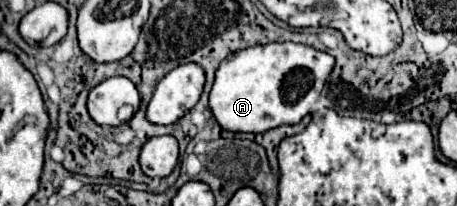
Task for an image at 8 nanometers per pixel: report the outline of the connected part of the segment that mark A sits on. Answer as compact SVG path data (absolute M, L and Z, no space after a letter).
M268 43L232 53L216 71L210 109L222 129L264 133L278 125L300 123L312 111L336 59L302 43Z

